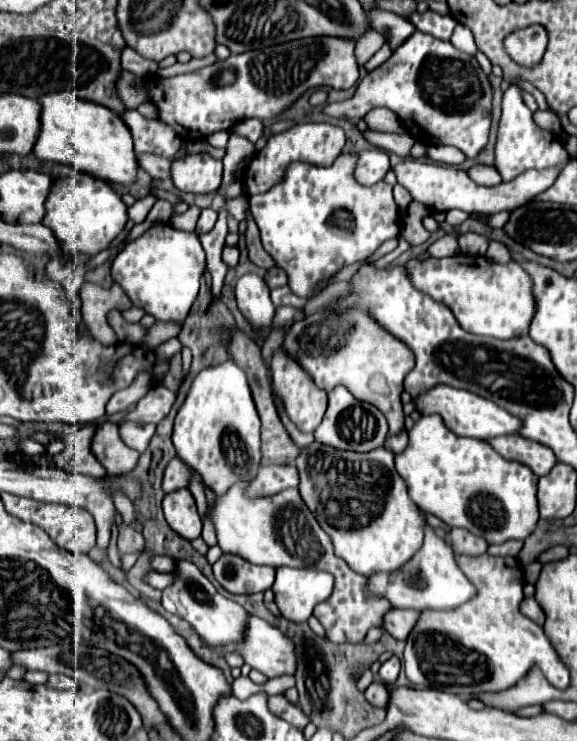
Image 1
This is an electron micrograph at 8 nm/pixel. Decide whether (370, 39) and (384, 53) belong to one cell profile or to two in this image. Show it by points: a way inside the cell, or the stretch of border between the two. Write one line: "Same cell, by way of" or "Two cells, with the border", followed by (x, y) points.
Two cells, with the border (364, 66), (374, 56), (374, 53), (377, 53), (385, 44)

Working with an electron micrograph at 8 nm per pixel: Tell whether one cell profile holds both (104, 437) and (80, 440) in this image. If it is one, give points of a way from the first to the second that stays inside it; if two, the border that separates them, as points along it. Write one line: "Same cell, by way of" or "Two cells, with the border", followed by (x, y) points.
Two cells, with the border (95, 424), (96, 430), (94, 431), (94, 436), (91, 442), (91, 448), (92, 453), (96, 456), (96, 459), (100, 461), (104, 469)

